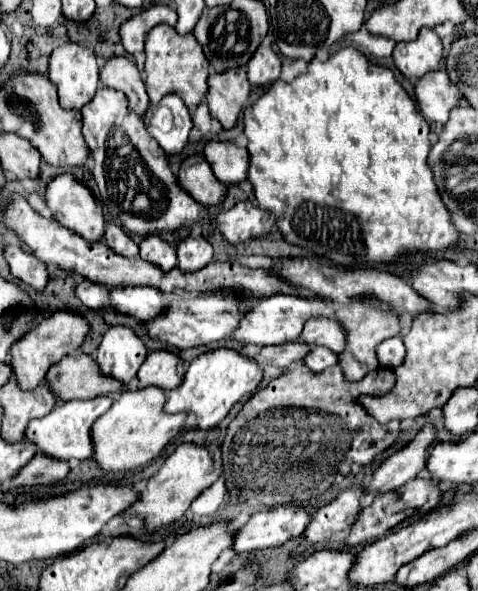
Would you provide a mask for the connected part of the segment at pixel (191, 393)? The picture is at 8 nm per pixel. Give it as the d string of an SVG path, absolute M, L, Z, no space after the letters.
M225 347L205 351L191 361L183 383L177 389L169 391L165 411L169 413L191 411L199 417L197 421L199 429L213 429L241 397L255 393L261 381L263 381L263 369L255 361L245 357L241 351Z

